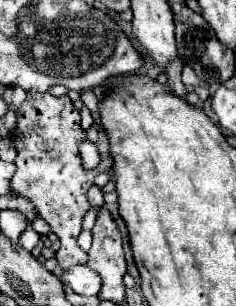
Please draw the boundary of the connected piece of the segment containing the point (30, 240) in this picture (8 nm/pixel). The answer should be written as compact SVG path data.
M28 224L28 228L26 228L26 232L20 236L20 246L24 246L24 248L28 248L28 250L32 250L36 244L38 244L38 240L40 240L40 236L32 230L32 226Z

